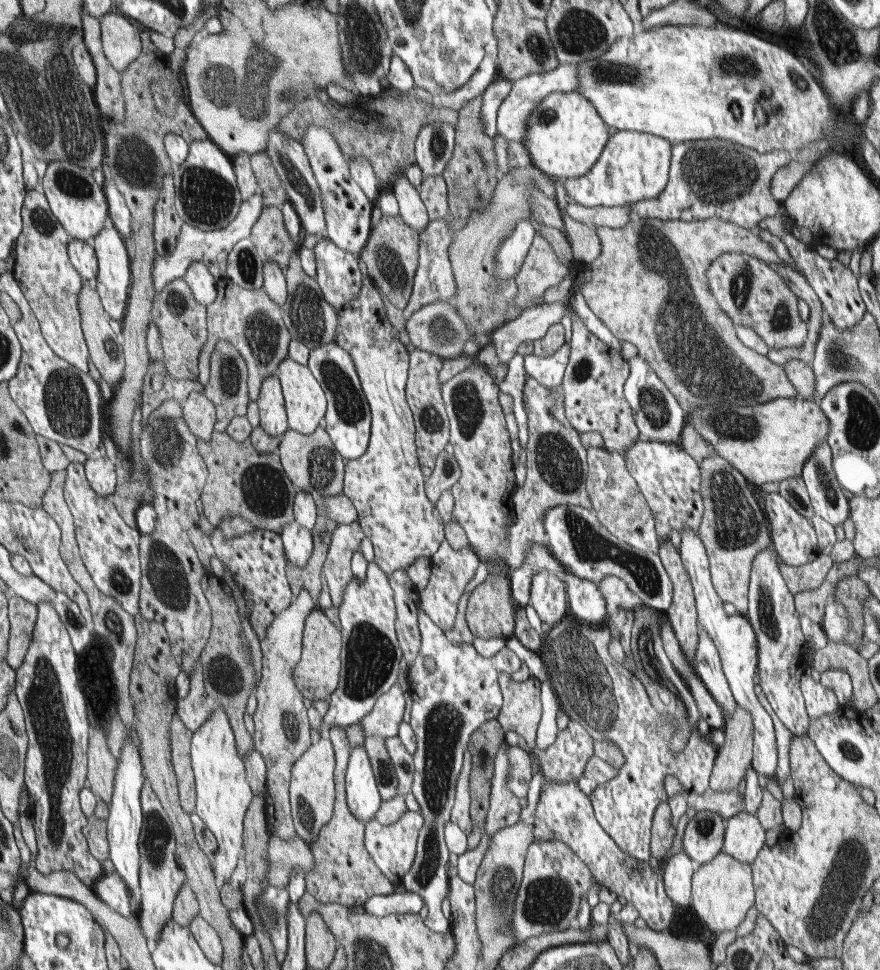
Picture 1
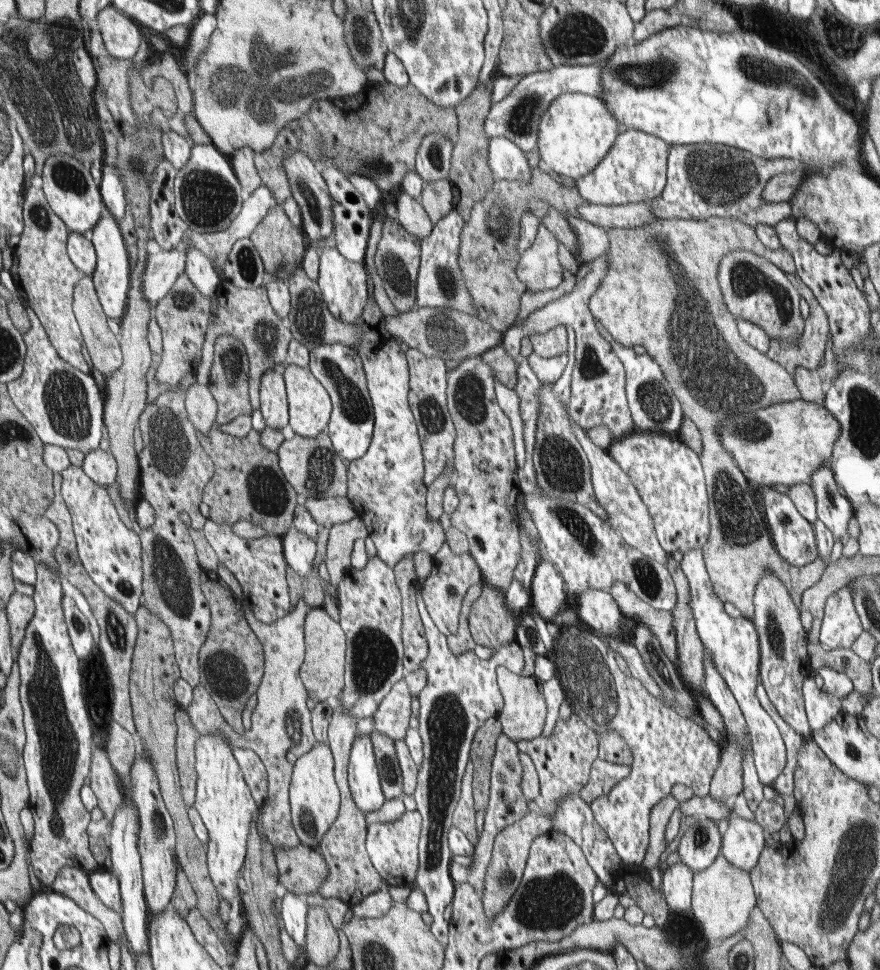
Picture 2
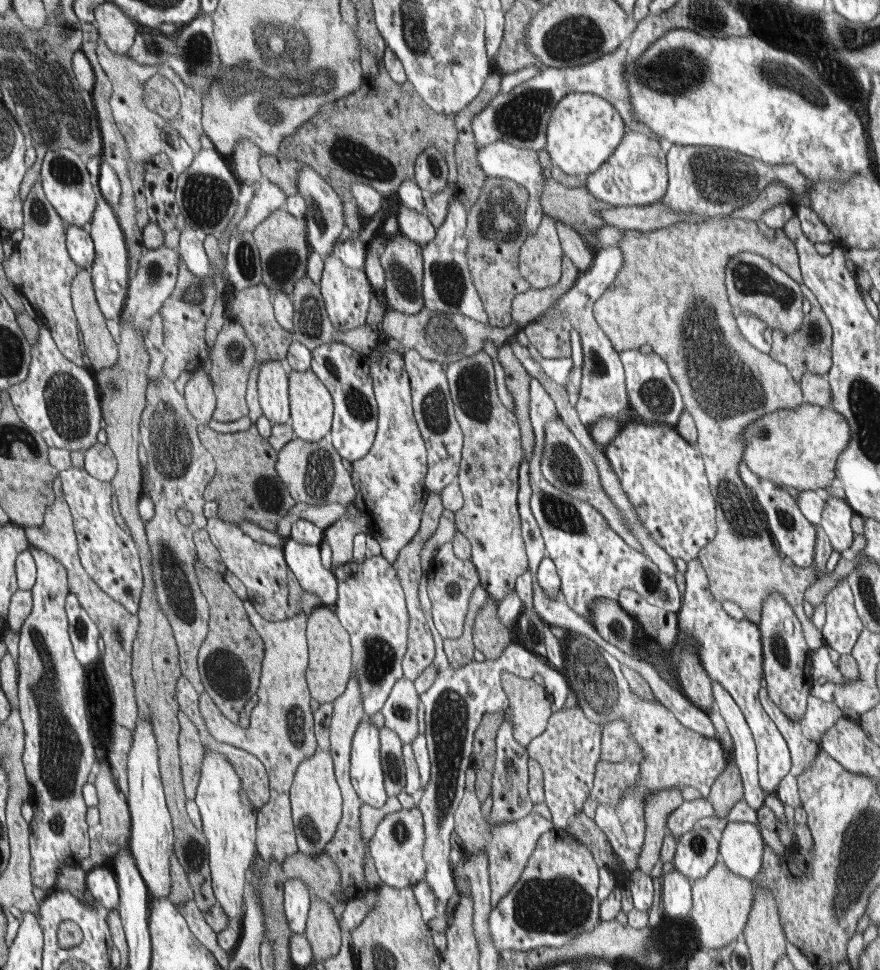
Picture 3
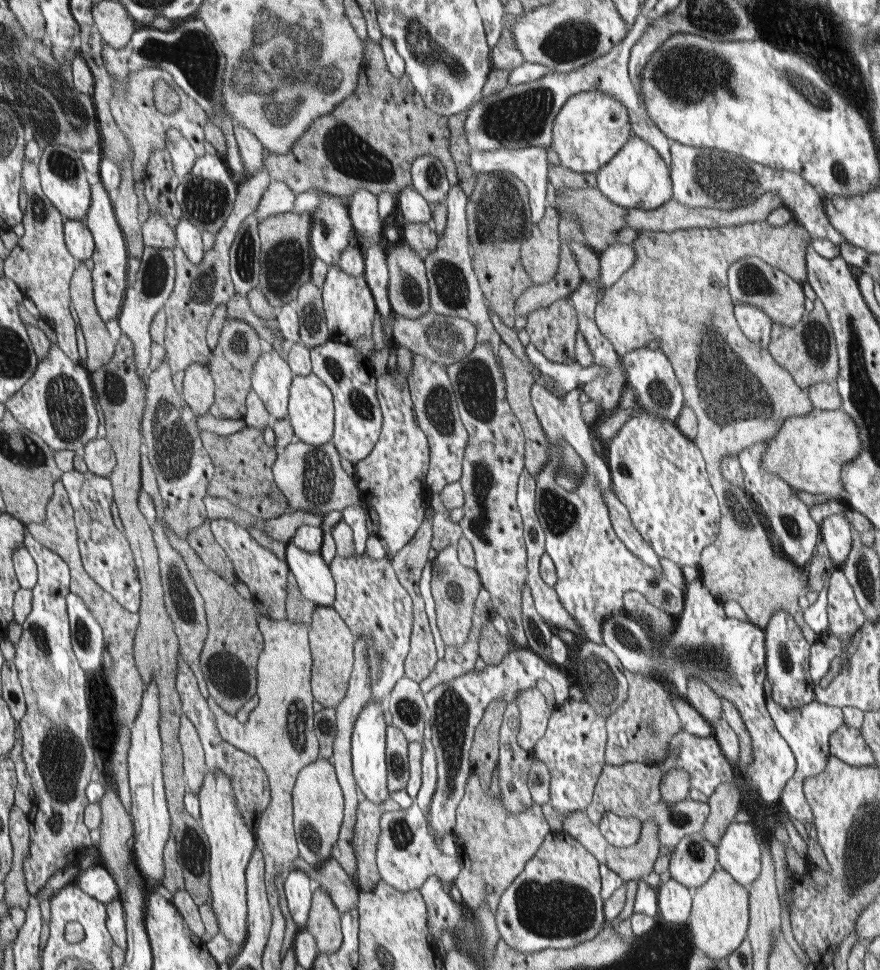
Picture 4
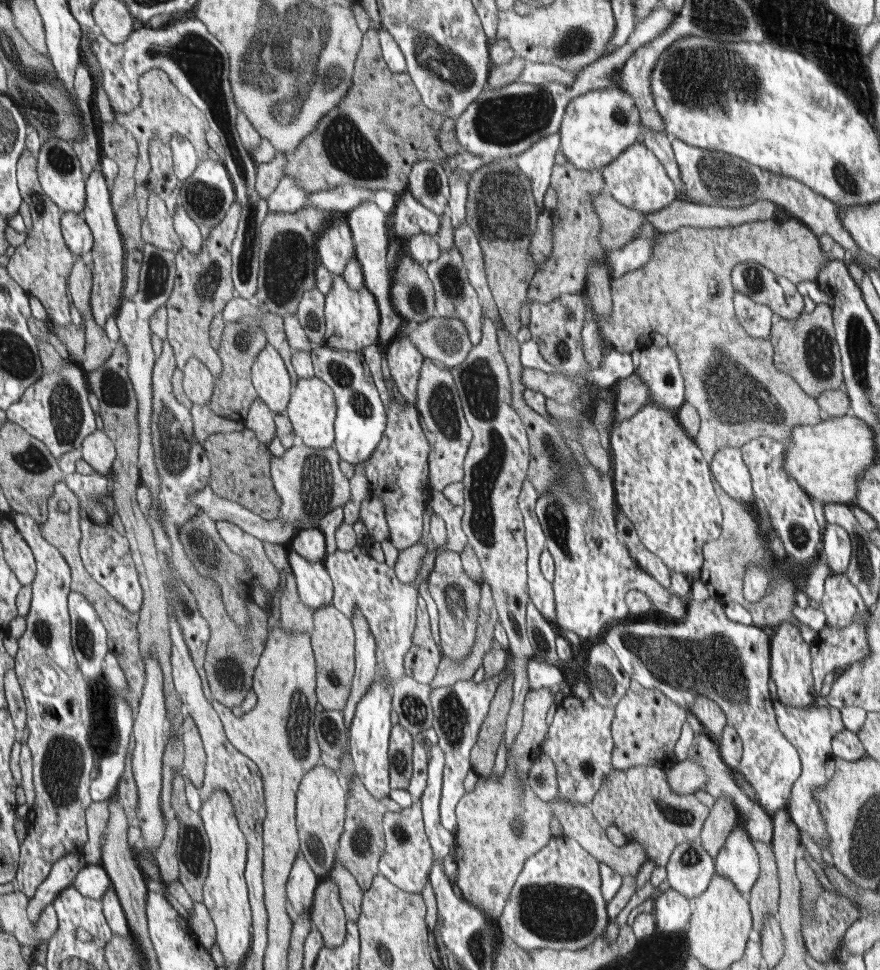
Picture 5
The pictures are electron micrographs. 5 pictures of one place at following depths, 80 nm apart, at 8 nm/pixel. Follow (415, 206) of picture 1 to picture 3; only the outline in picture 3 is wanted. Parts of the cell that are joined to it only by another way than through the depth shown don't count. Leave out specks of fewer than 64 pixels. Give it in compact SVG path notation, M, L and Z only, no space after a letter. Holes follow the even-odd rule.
M403 204L397 216L397 222L399 230L422 247L436 236L437 228L430 222L425 213L420 214L417 210L412 210Z

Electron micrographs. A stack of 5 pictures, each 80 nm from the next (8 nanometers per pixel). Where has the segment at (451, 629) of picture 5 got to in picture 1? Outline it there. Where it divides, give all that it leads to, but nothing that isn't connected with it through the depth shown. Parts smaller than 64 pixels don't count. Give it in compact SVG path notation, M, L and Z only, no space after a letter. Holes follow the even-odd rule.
M446 540L442 542L438 551L431 556L429 581L421 591L418 591L419 608L420 612L428 615L432 622L443 631L450 630L454 626L458 601L462 598L466 584L474 578L478 564L480 564L480 558L472 546L456 550Z

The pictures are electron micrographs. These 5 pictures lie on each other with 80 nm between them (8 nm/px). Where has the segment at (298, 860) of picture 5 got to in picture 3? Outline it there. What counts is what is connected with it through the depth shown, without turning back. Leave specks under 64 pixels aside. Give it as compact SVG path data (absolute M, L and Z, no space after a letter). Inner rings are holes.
M300 878L284 882L284 910L292 934L305 932L312 897Z

